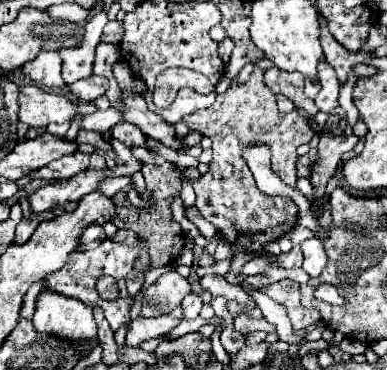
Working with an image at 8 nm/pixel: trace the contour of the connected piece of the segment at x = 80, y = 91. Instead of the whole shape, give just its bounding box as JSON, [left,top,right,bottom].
[70,75,108,101]

